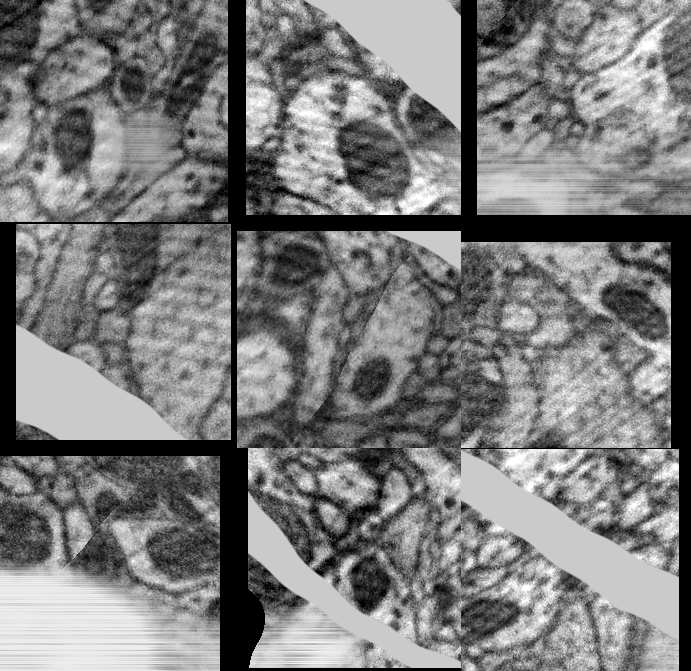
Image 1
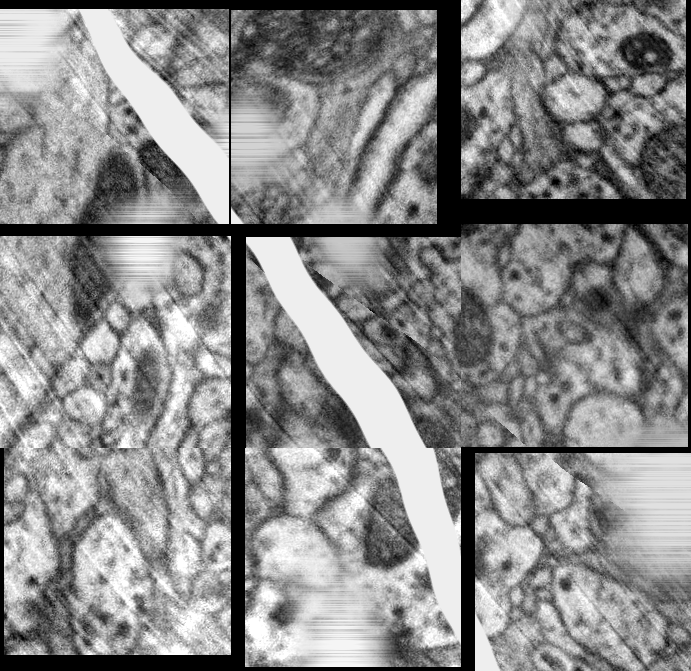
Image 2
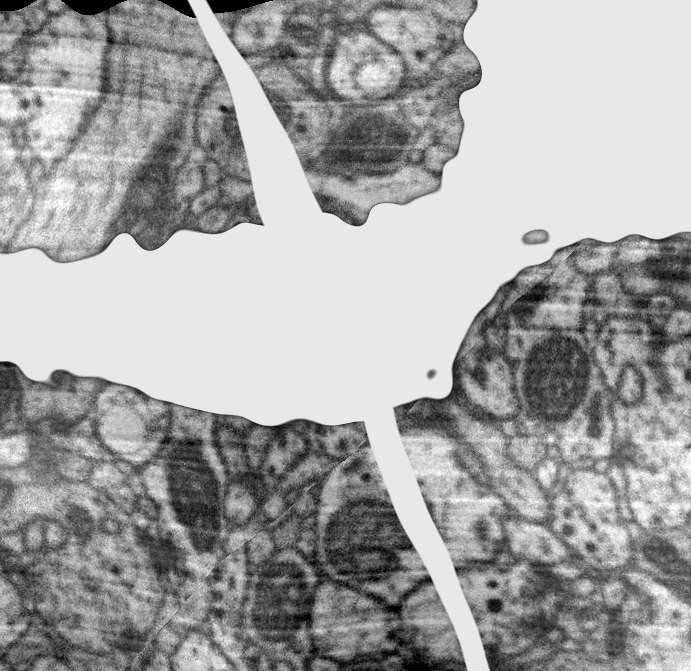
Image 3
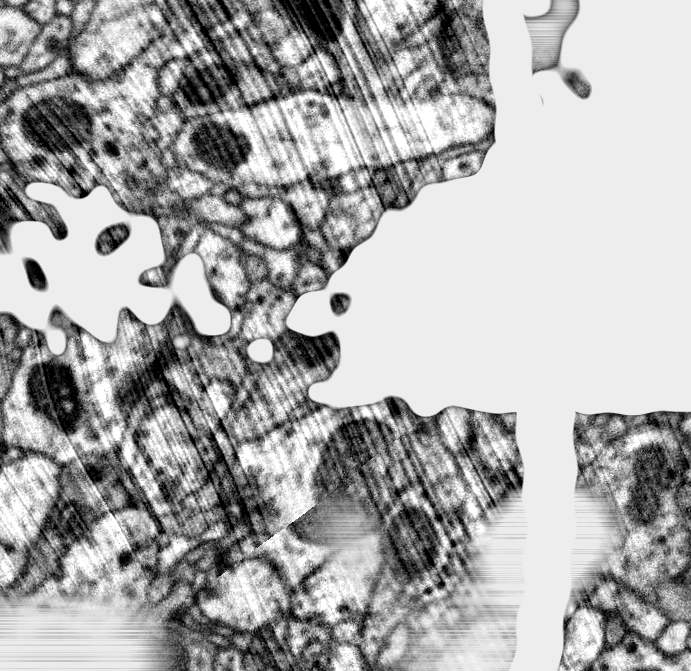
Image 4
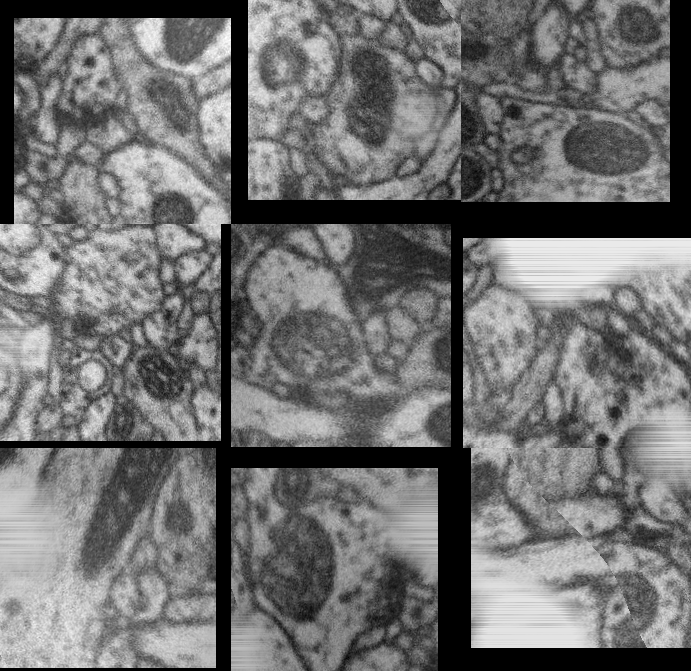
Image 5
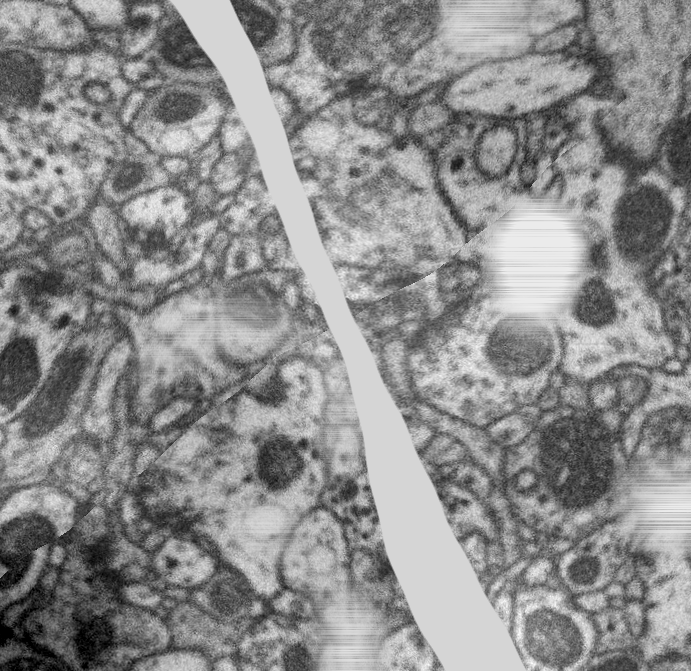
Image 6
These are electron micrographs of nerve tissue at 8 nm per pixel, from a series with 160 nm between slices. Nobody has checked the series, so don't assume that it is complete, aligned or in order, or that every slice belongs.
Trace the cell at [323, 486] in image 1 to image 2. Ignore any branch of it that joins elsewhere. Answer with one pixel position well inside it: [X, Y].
[573, 98]

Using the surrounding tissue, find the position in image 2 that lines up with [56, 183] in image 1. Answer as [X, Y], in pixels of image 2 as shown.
[294, 636]

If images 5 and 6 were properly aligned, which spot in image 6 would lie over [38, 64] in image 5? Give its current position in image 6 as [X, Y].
[159, 387]

